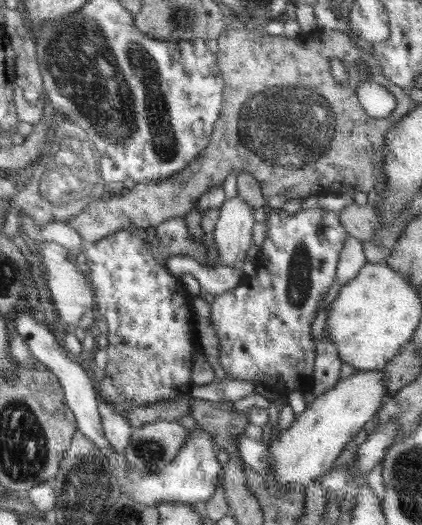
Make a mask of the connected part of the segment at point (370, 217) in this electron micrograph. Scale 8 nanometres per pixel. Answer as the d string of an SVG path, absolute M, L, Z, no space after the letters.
M352 203L339 212L343 229L368 247L375 237L375 229L383 227L380 217L375 213L375 207L369 204L360 206Z

